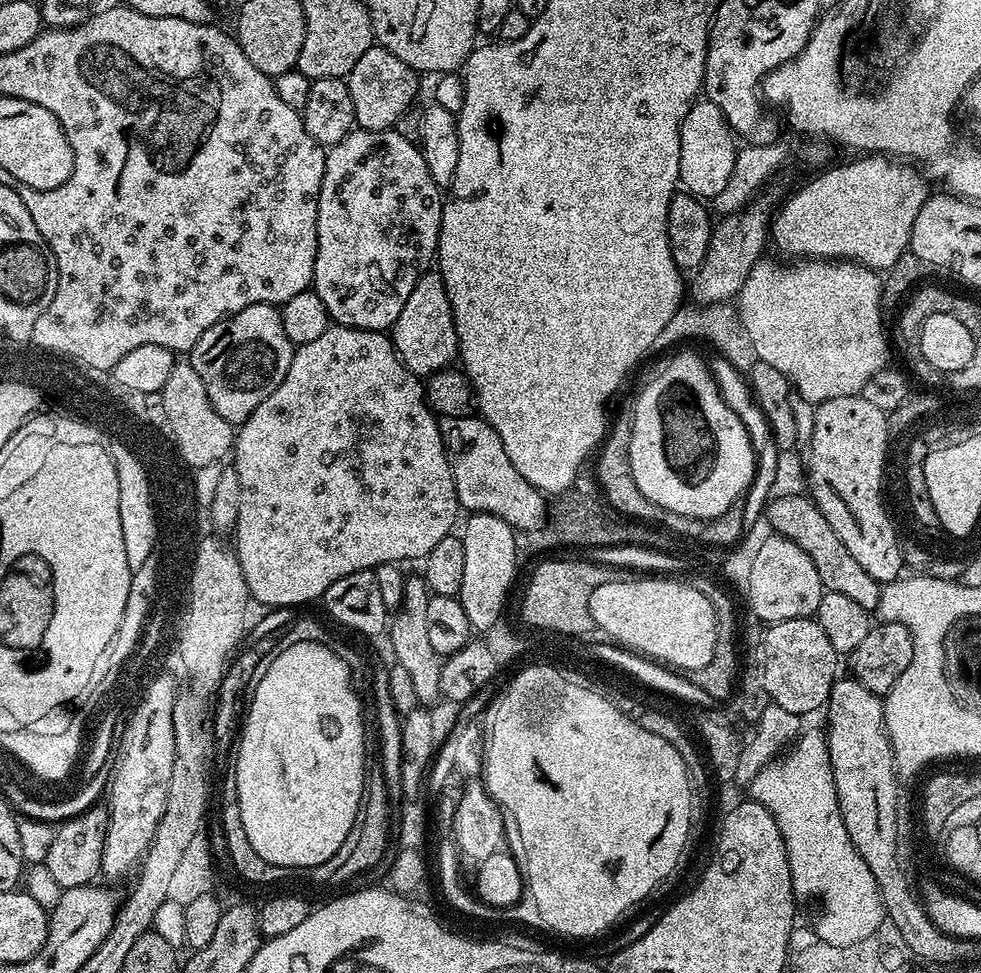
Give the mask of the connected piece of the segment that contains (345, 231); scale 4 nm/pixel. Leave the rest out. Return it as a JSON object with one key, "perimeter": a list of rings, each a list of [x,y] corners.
{"perimeter":[[[357,127],[342,142],[331,145],[324,157],[324,173],[322,186],[318,194],[318,250],[314,262],[314,278],[312,283],[318,298],[326,305],[329,321],[335,322],[341,328],[361,328],[371,332],[384,332],[391,329],[392,323],[402,314],[402,306],[406,306],[406,298],[410,298],[410,290],[419,282],[420,277],[429,271],[430,265],[436,260],[436,247],[440,237],[440,223],[444,213],[442,189],[430,178],[430,170],[426,170],[424,155],[419,147],[411,144],[406,138],[389,130],[387,132],[371,132]]]}

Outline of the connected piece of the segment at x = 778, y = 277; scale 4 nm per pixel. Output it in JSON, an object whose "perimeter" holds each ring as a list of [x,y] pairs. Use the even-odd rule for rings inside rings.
{"perimeter":[[[761,258],[735,296],[734,307],[743,332],[752,343],[752,356],[782,370],[795,392],[811,404],[830,398],[863,393],[866,382],[889,363],[888,340],[884,337],[882,313],[882,276],[875,268],[853,264],[850,260],[804,258],[799,262],[775,264]]]}

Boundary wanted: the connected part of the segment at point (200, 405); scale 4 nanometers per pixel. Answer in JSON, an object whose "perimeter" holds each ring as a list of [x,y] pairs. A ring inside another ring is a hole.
{"perimeter":[[[177,362],[174,370],[170,370],[170,378],[166,378],[166,386],[158,393],[158,400],[167,405],[166,428],[171,440],[195,469],[219,464],[223,456],[233,451],[234,428],[218,414],[210,402],[210,394],[206,394],[206,386],[202,386],[202,378],[198,378],[198,370],[194,370],[191,362]]]}

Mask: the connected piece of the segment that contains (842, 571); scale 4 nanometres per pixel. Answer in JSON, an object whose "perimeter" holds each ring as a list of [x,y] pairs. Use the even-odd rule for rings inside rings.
{"perimeter":[[[807,495],[780,496],[769,499],[766,505],[766,517],[777,536],[785,536],[798,550],[806,550],[810,554],[810,562],[814,562],[814,570],[818,570],[818,578],[822,578],[822,586],[829,592],[846,594],[853,602],[858,602],[870,614],[875,613],[880,601],[881,581],[870,578],[860,563],[850,555],[850,550],[842,546],[842,538],[834,534],[830,522],[818,510],[818,506]]]}

